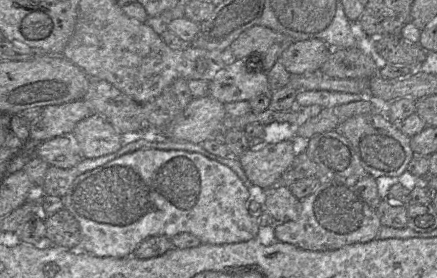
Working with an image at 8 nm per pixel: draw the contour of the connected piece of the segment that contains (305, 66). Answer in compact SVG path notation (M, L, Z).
M320 39L293 41L283 51L280 61L291 75L320 72L330 47Z

